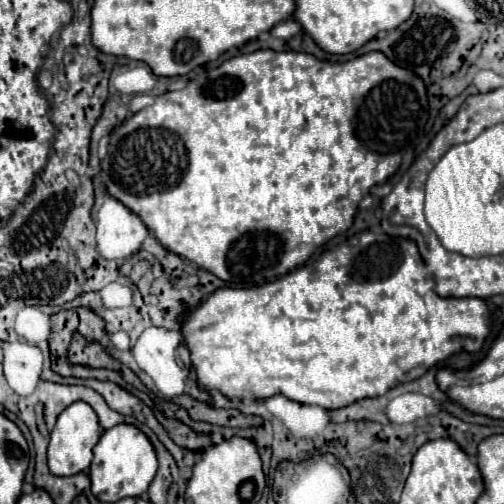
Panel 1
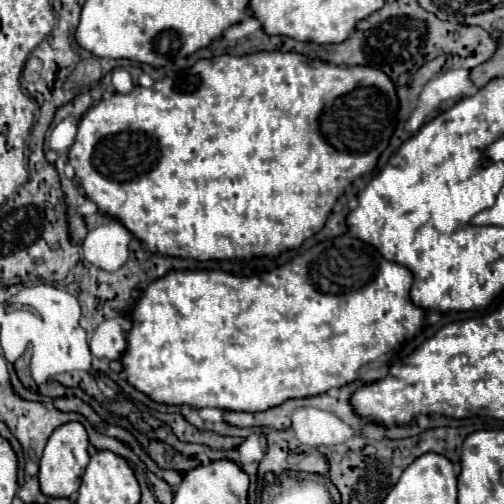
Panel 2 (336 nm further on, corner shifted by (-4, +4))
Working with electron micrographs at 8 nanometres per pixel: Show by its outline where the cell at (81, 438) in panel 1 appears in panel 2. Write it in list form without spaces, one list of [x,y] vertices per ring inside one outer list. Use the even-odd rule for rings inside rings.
[[[79,422],[63,424],[51,434],[51,438],[43,450],[43,456],[41,456],[41,464],[39,464],[39,484],[41,484],[41,492],[45,496],[71,498],[79,490],[81,476],[89,462],[87,448],[89,448],[87,432]]]

